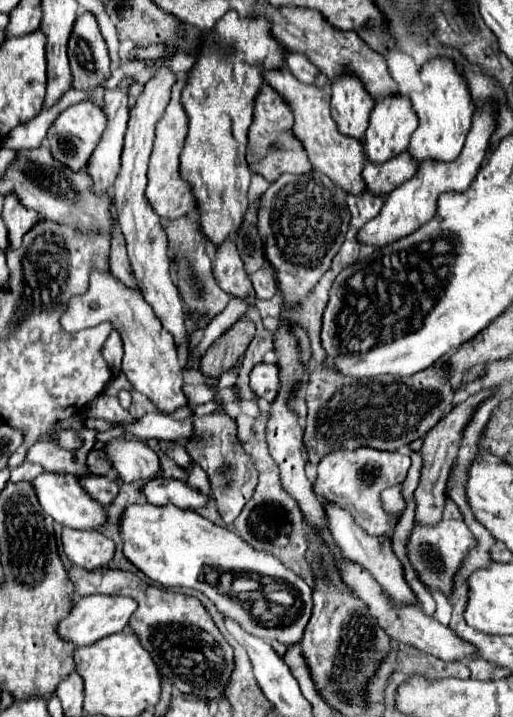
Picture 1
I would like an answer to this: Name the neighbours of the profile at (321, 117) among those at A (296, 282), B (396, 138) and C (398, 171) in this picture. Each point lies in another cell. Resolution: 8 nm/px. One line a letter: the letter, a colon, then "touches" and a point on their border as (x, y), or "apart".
A: touches (331, 180)
B: touches (365, 151)
C: touches (363, 177)

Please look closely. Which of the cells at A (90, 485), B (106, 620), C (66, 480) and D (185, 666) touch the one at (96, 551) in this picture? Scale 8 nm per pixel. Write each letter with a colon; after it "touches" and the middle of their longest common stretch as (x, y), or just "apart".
A: apart
B: apart
C: touches (80, 529)
D: touches (89, 569)

